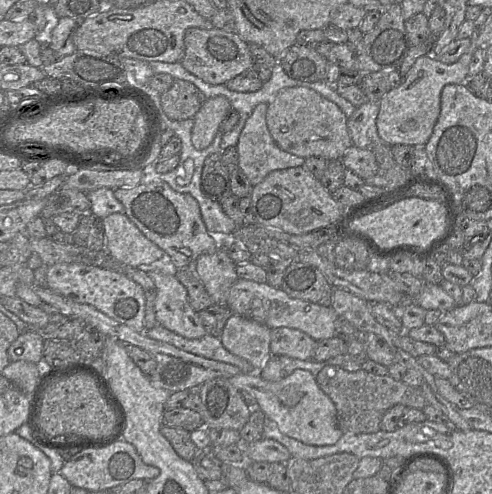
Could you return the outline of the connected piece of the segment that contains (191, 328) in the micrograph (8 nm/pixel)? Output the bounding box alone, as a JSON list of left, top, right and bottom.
[137,257,207,339]

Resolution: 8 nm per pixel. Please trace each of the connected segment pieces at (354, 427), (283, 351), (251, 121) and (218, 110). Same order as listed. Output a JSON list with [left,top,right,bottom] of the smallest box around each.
[[315,365,427,433],[270,328,316,360],[236,103,305,186],[191,96,231,150]]

